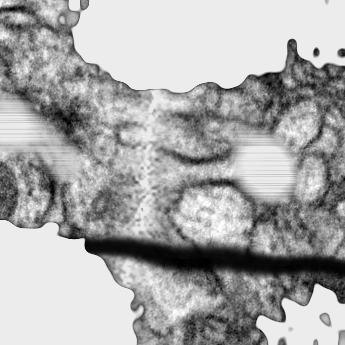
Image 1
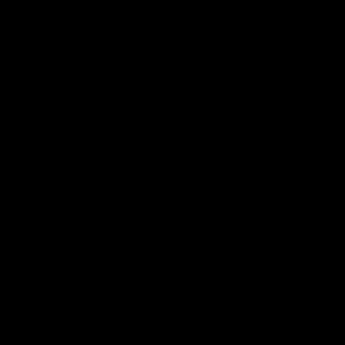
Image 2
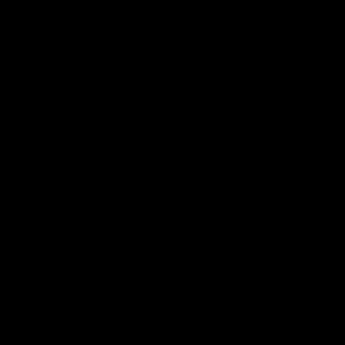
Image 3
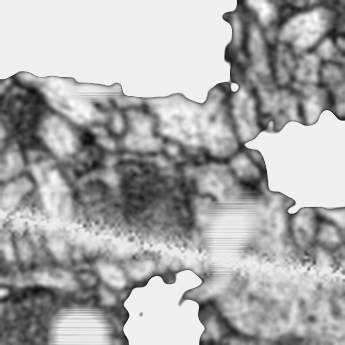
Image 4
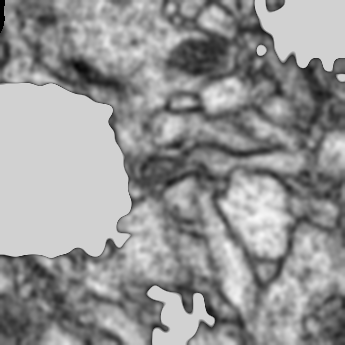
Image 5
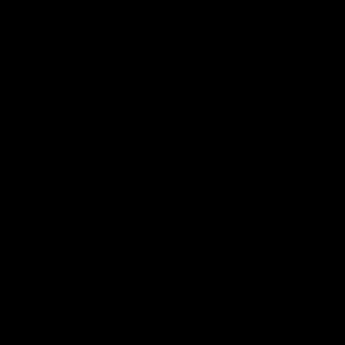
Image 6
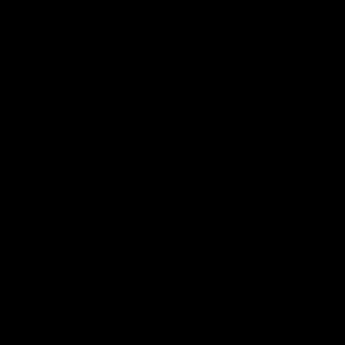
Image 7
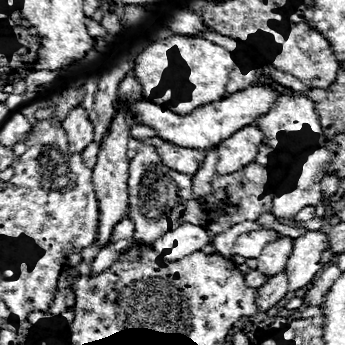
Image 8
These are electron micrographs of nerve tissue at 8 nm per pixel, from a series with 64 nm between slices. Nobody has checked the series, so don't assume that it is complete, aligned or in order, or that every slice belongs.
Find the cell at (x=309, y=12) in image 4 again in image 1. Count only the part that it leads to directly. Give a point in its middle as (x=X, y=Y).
(x=296, y=128)

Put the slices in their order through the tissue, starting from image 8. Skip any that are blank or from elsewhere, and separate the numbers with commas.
8, 5, 1, 4

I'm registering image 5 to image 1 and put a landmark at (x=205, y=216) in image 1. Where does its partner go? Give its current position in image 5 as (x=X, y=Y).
(x=251, y=204)

